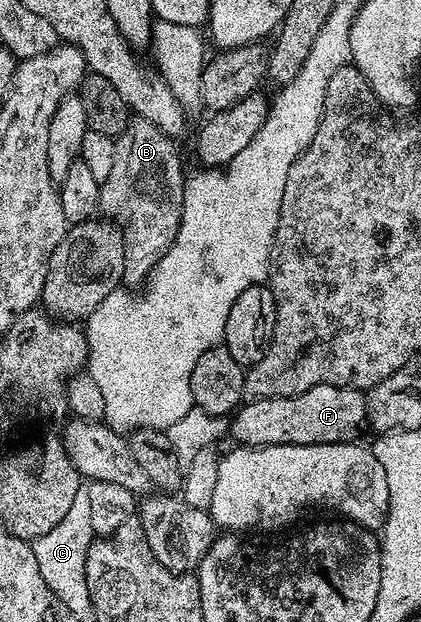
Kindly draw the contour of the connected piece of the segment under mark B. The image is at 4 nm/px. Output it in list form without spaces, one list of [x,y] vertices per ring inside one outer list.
[[[132,117],[123,133],[115,138],[113,169],[109,172],[109,180],[99,187],[98,213],[114,222],[123,232],[123,282],[131,288],[139,288],[146,283],[157,260],[161,260],[173,244],[181,224],[185,173],[175,145],[176,139],[161,132],[161,128],[149,120]]]

